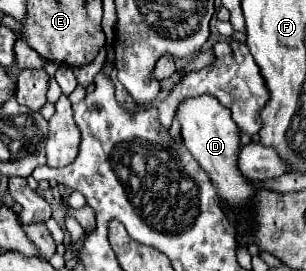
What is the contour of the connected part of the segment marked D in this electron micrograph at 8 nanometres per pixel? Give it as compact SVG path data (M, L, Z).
M213 95L189 97L177 105L175 119L183 129L183 143L195 161L207 171L213 183L217 183L217 191L223 203L241 211L253 201L253 187L245 181L245 177L237 169L237 151L239 151L239 127L231 119L227 107L223 107Z

